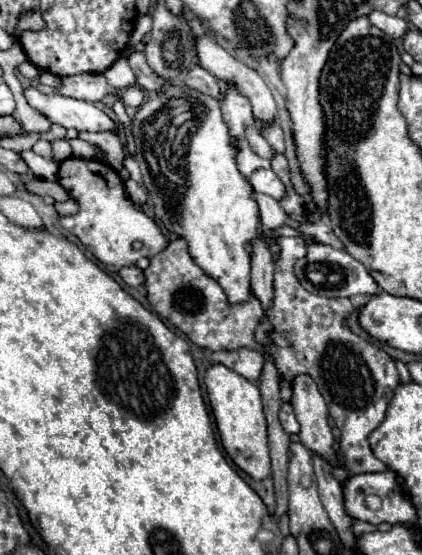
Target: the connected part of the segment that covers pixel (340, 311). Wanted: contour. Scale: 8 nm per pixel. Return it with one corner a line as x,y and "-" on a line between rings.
279,238
279,256
275,262
275,278
273,278
273,306
265,312
265,318
255,328
255,342
269,352
273,358
277,372
281,372
281,380
293,382
295,376
307,374
315,380
321,396
325,398
325,404
329,408
329,414
333,416
335,424
341,428
341,444
339,454
341,462
347,466
351,474
363,474
363,472
385,472
387,466
375,458
375,454
369,448
367,436
379,426
379,420
383,420
383,412
387,410
387,400
391,400
391,392
395,392
395,384
399,384
399,372
395,368
393,358
383,352
381,348
365,342
359,338
351,328
347,326
345,318
353,312
353,304
349,298
323,298
307,292
293,270
293,264
307,254
307,242
303,238

